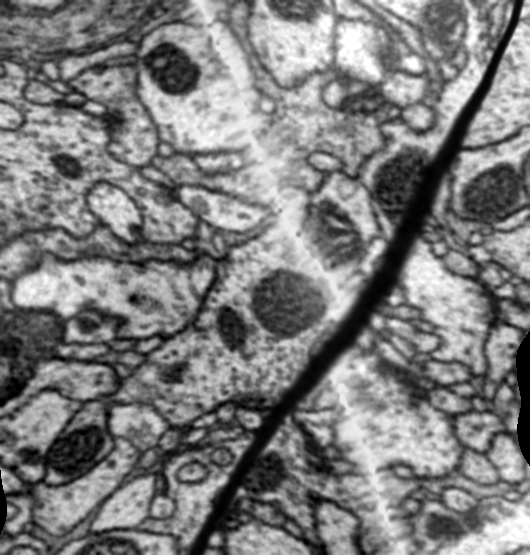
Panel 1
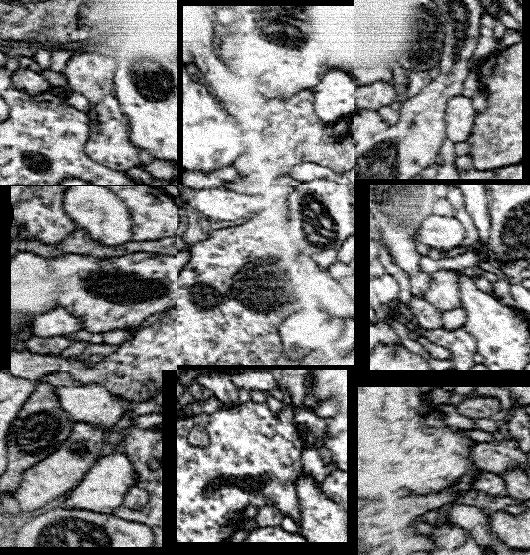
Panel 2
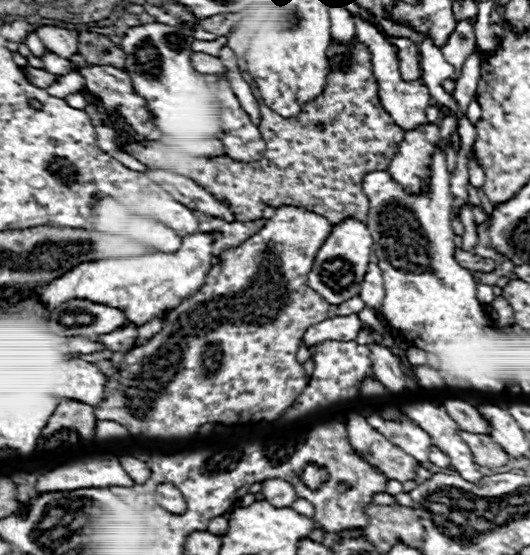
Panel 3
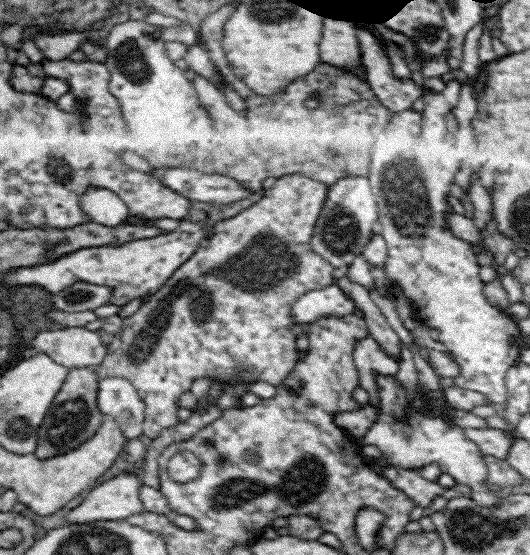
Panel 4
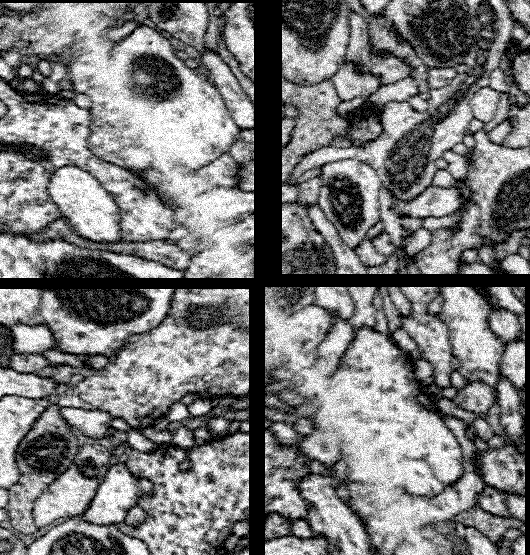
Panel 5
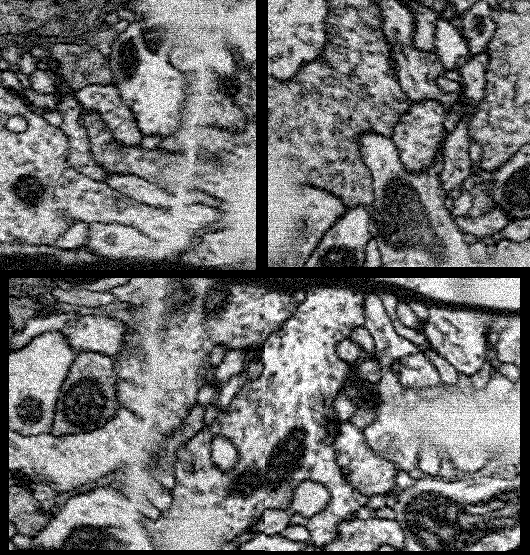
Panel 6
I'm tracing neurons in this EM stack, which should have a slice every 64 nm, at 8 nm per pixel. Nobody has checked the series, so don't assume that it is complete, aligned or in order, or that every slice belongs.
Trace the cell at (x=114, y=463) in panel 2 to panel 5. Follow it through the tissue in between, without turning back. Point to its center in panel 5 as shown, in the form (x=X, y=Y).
(x=119, y=491)

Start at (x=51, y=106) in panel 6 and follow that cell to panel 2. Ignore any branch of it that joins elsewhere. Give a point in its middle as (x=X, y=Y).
(x=29, y=81)

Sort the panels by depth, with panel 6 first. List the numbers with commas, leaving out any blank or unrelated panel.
6, 3, 4, 1, 2, 5

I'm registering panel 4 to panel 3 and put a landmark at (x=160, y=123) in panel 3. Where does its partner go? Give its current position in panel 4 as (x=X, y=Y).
(x=138, y=121)

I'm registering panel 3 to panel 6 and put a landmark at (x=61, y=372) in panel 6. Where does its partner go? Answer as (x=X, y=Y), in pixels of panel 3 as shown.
(x=43, y=417)

